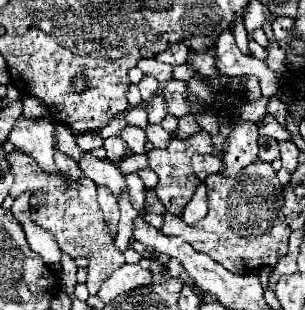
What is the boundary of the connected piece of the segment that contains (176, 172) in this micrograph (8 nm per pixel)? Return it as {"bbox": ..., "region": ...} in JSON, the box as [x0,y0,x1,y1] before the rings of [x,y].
{"bbox":[147,130,213,214],"region":[[[199,130],[199,134],[187,138],[187,140],[181,140],[181,138],[171,138],[169,146],[167,148],[153,148],[151,152],[147,152],[147,162],[149,168],[157,174],[159,178],[159,184],[153,188],[157,198],[165,204],[167,212],[171,214],[181,214],[185,204],[191,200],[195,188],[199,186],[199,178],[195,178],[193,170],[191,170],[191,154],[199,152],[199,154],[211,154],[213,150],[213,144],[211,144],[211,136],[205,132],[205,130]]]}

